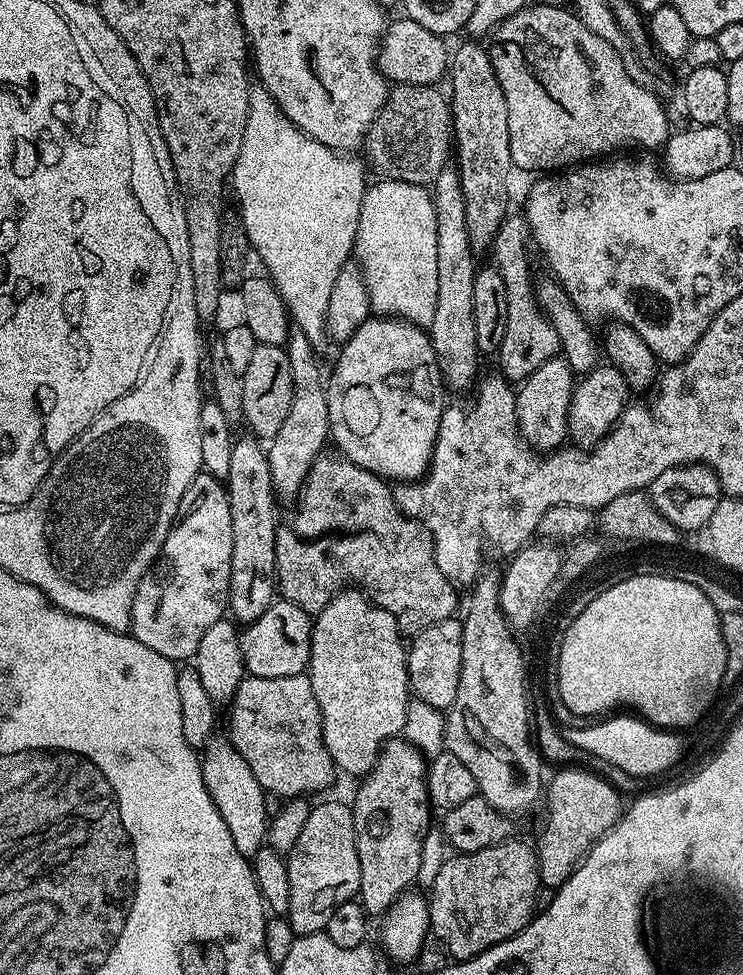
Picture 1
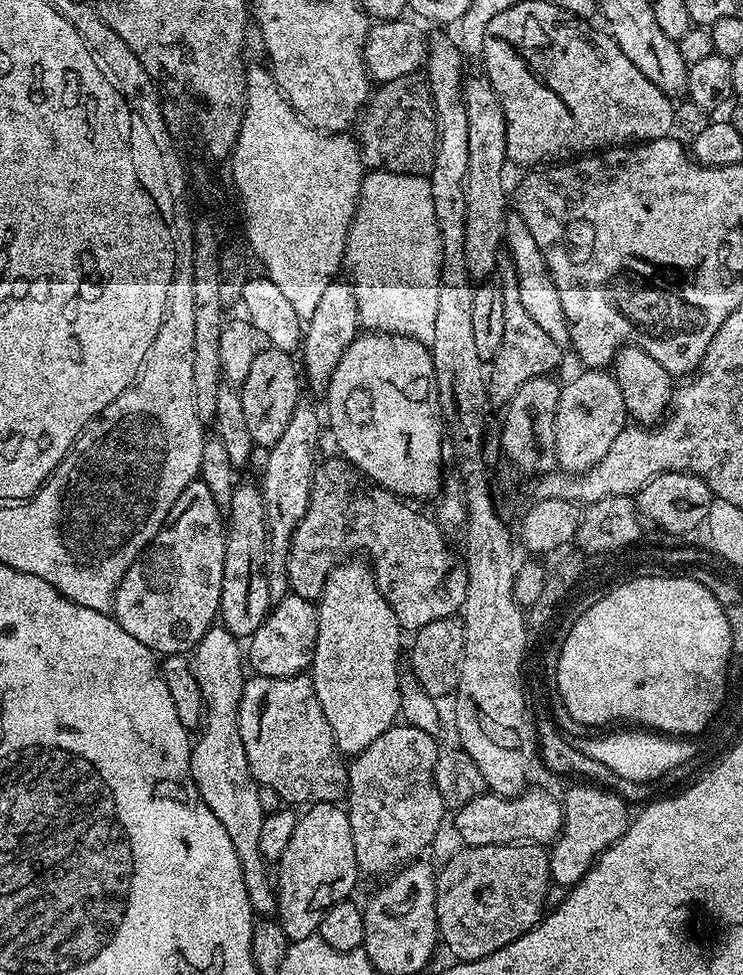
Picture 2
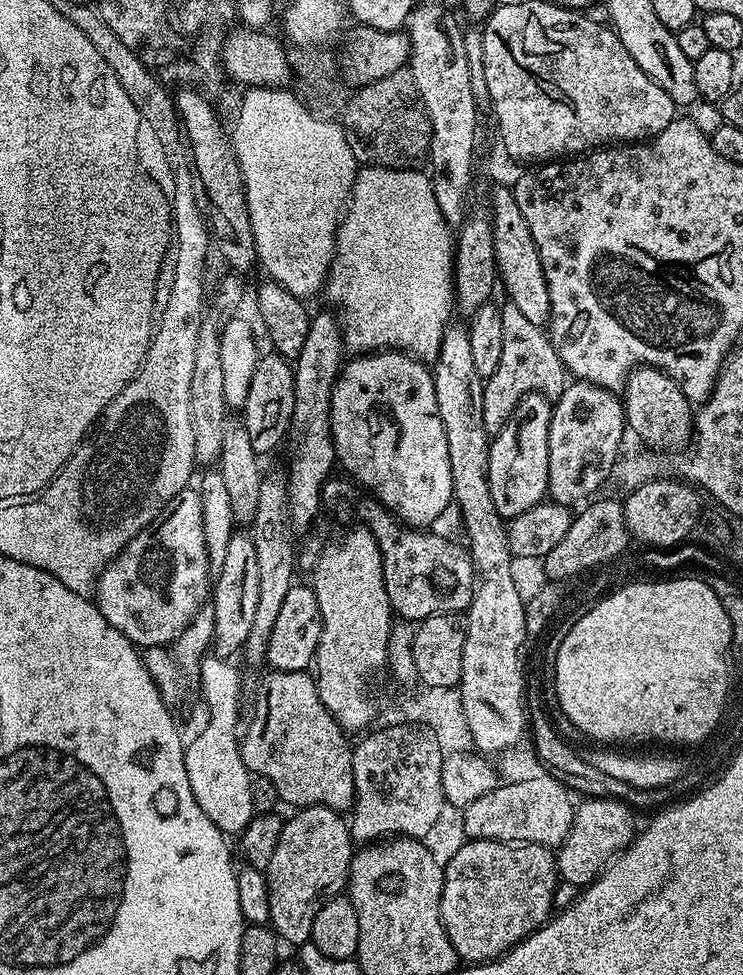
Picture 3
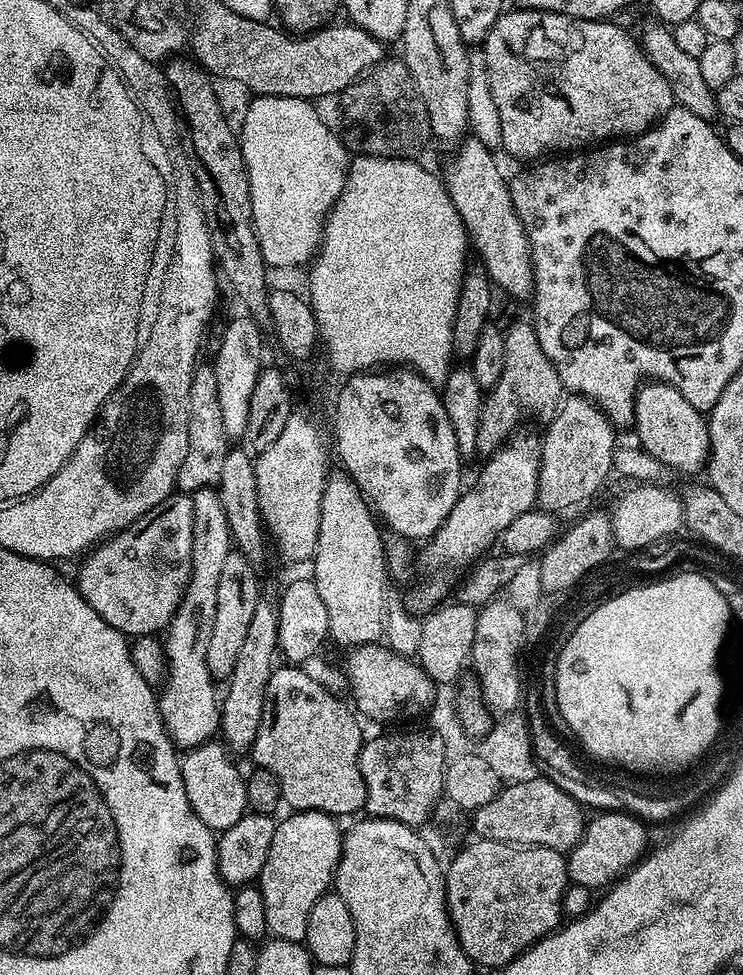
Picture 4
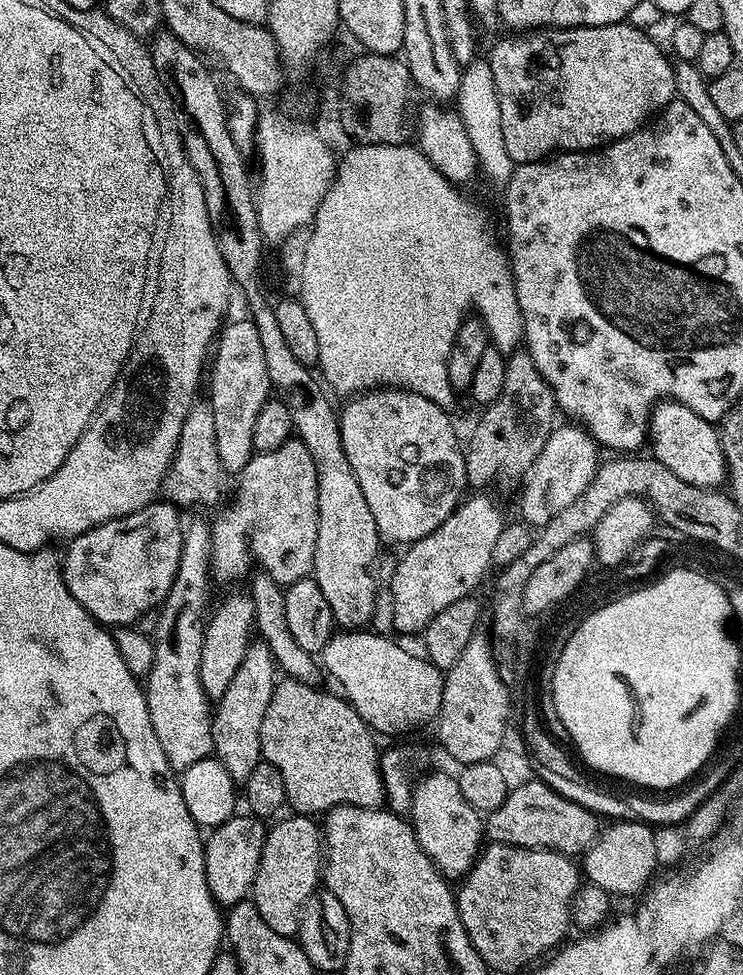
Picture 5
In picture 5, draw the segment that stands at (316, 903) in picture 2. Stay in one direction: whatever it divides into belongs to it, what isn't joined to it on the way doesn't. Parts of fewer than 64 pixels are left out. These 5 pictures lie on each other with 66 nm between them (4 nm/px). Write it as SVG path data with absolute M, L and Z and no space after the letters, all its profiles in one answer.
M292 814L289 820L280 820L265 831L262 858L258 862L250 899L274 934L295 937L299 933L304 903L321 883L322 832L317 821L315 824L312 820L315 819L308 814Z

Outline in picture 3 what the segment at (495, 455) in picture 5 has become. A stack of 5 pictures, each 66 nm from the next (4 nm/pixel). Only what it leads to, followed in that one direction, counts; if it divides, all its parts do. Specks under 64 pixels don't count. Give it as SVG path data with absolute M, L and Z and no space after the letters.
M511 302L502 308L502 358L498 370L486 377L482 394L482 419L486 421L489 434L500 432L514 414L522 398L538 392L545 399L555 402L566 385L566 369L558 350L554 350L552 338L541 325L528 321Z

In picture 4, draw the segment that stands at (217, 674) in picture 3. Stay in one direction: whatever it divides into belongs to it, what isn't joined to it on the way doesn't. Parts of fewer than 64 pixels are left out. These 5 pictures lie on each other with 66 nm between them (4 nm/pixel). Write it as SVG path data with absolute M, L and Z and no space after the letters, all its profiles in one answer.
M209 742L185 751L180 761L182 786L186 786L186 798L190 798L190 806L194 810L194 814L198 814L198 818L205 820L208 827L216 834L234 826L234 822L238 822L249 811L245 777L242 774L240 776L236 764L232 760L235 760L233 753L229 752L223 743Z

